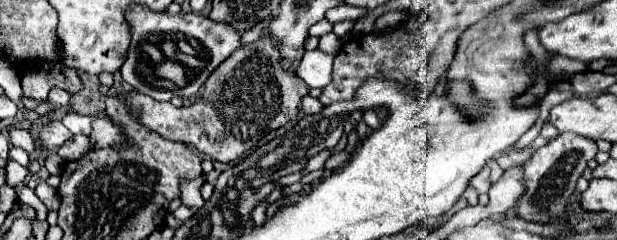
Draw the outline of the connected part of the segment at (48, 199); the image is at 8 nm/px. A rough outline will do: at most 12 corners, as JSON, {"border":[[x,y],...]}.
{"border":[[39,182],[35,194],[49,210],[59,210],[61,198],[47,182]]}

